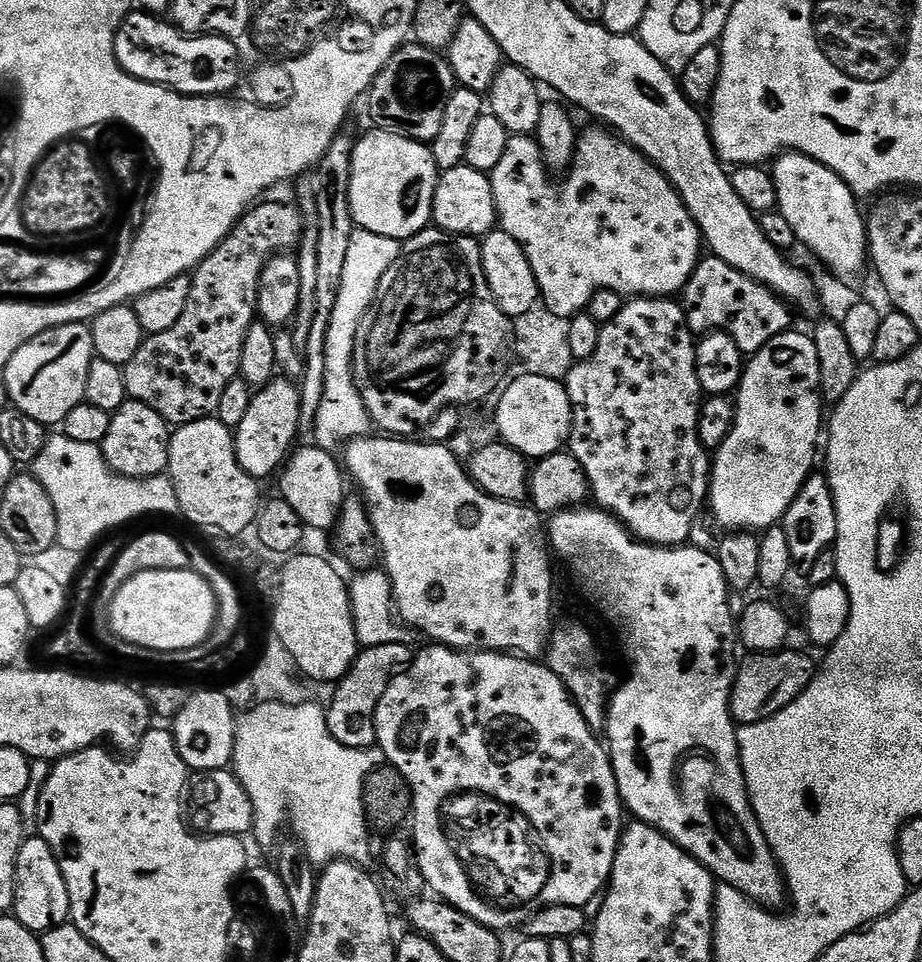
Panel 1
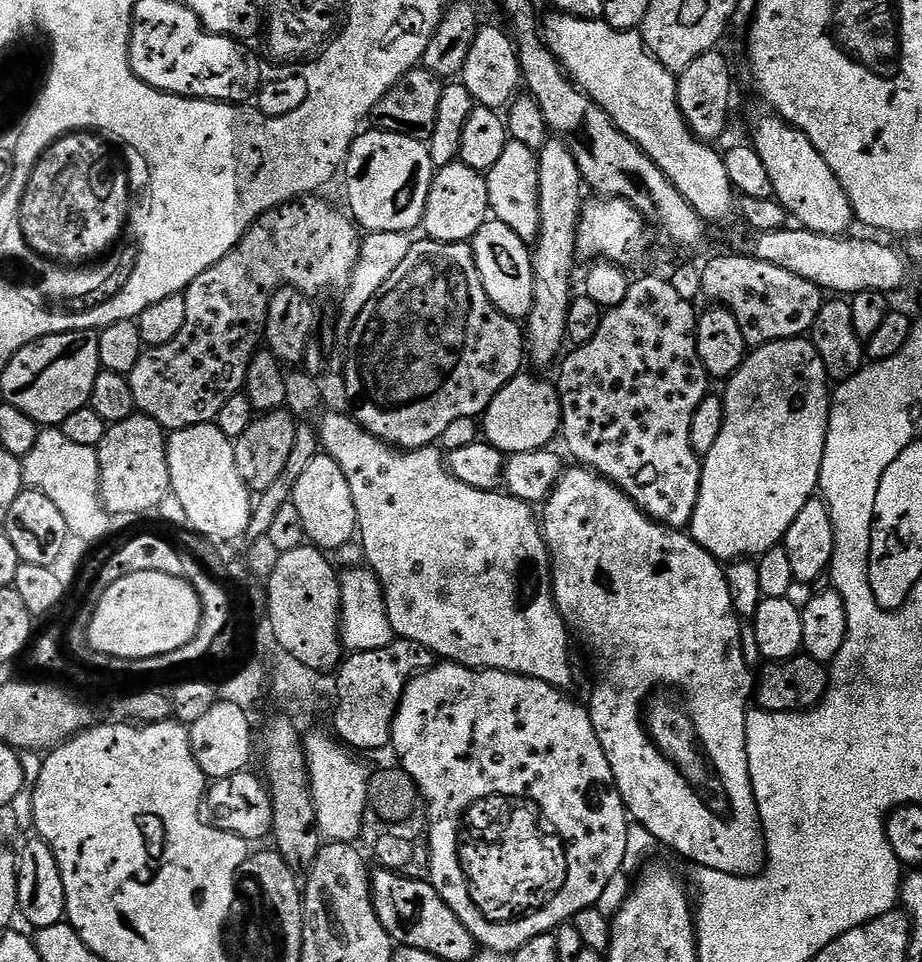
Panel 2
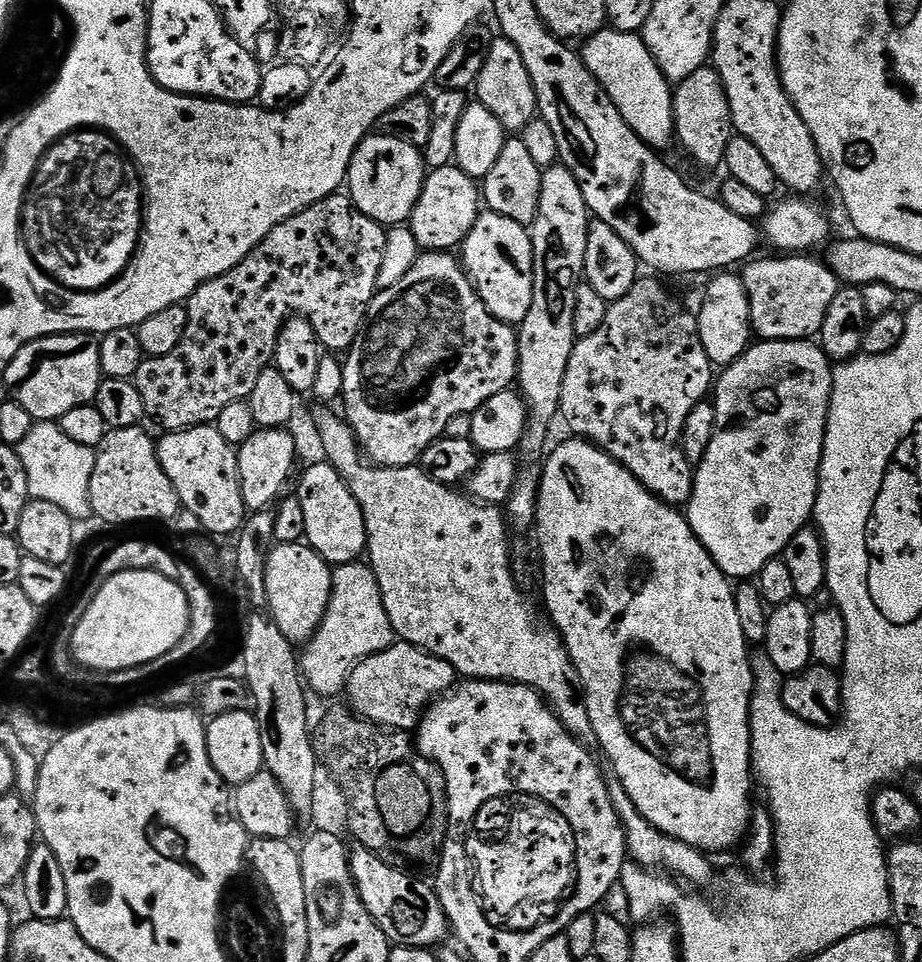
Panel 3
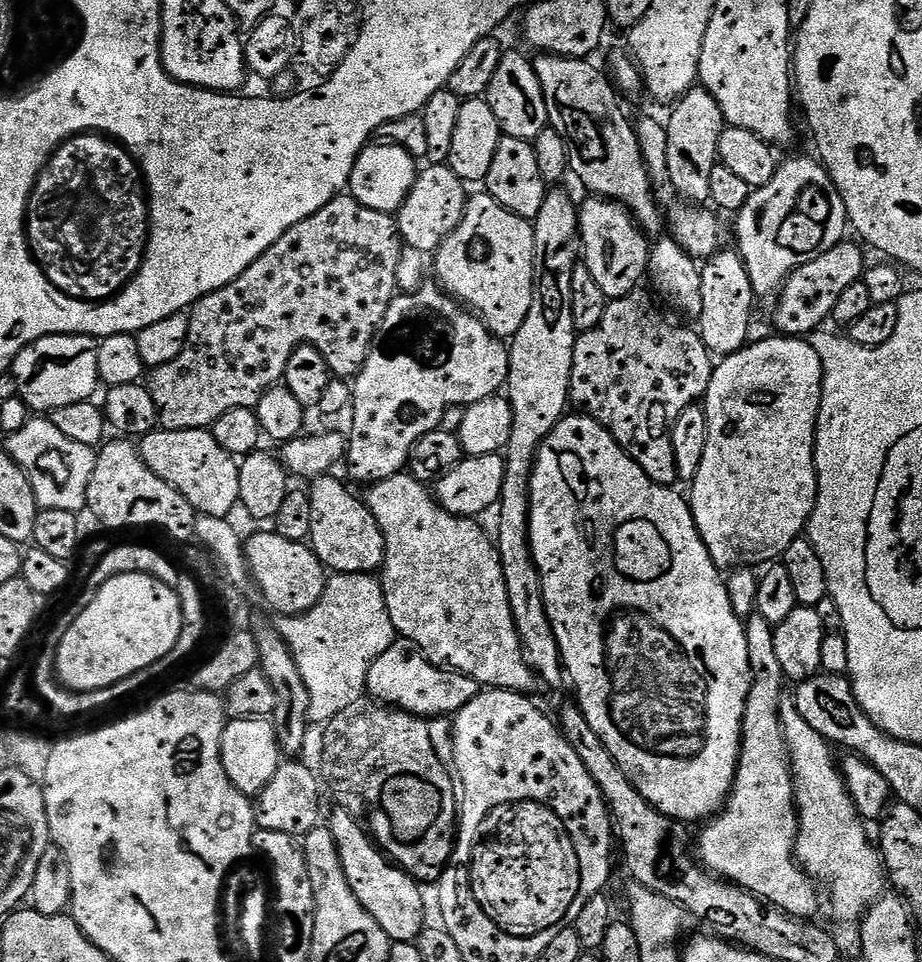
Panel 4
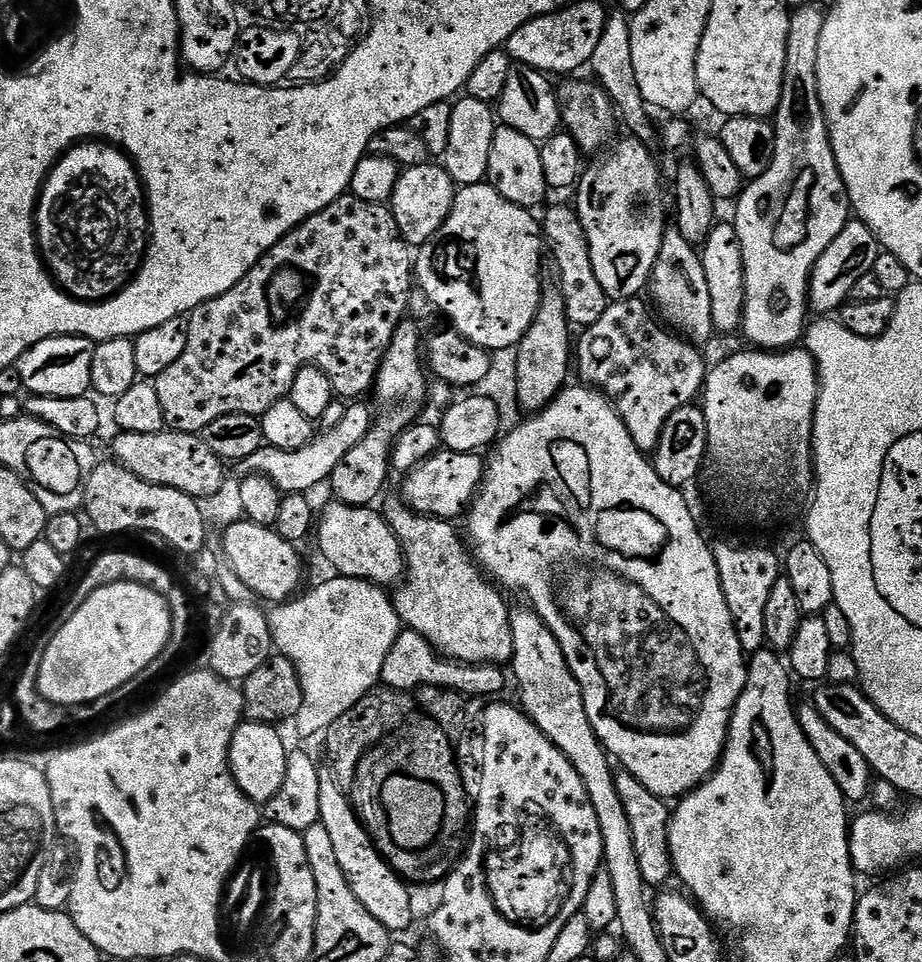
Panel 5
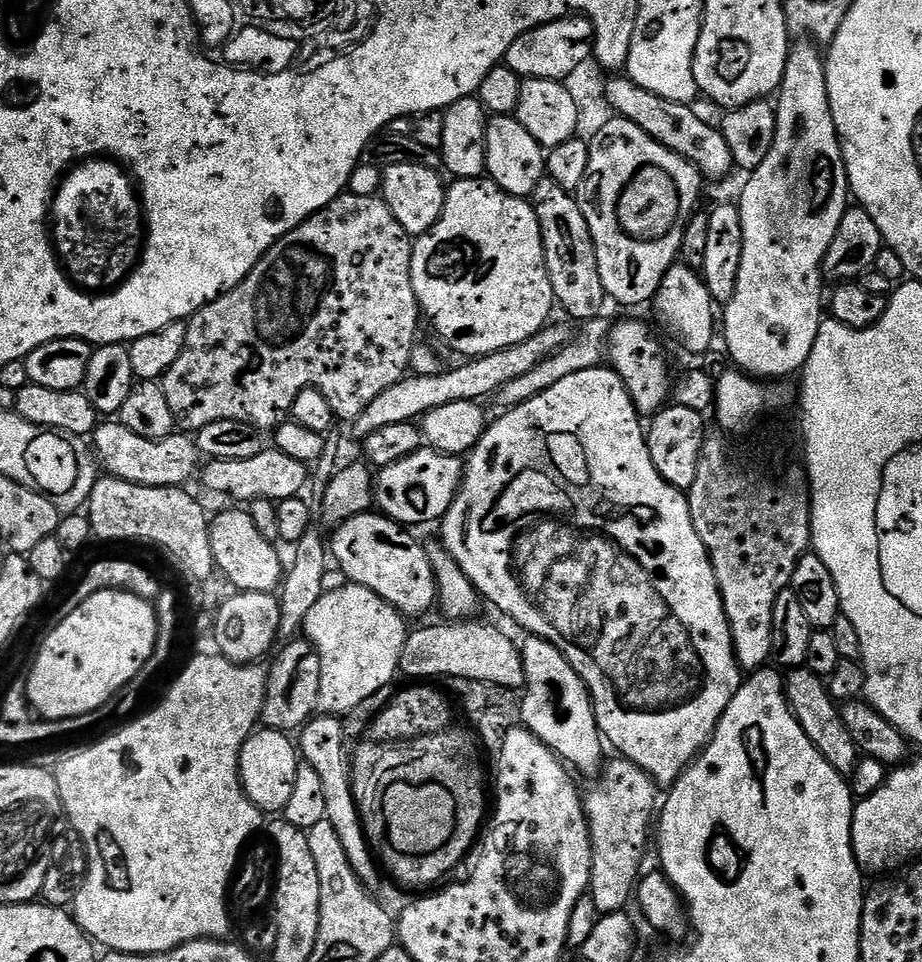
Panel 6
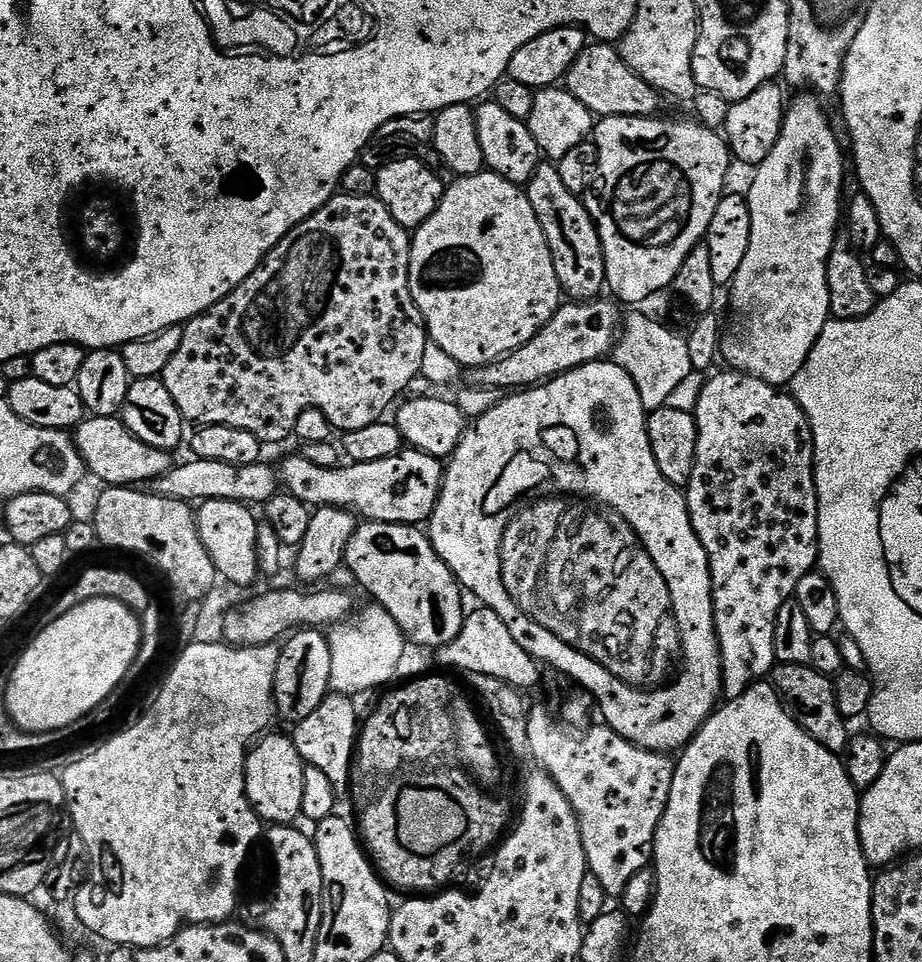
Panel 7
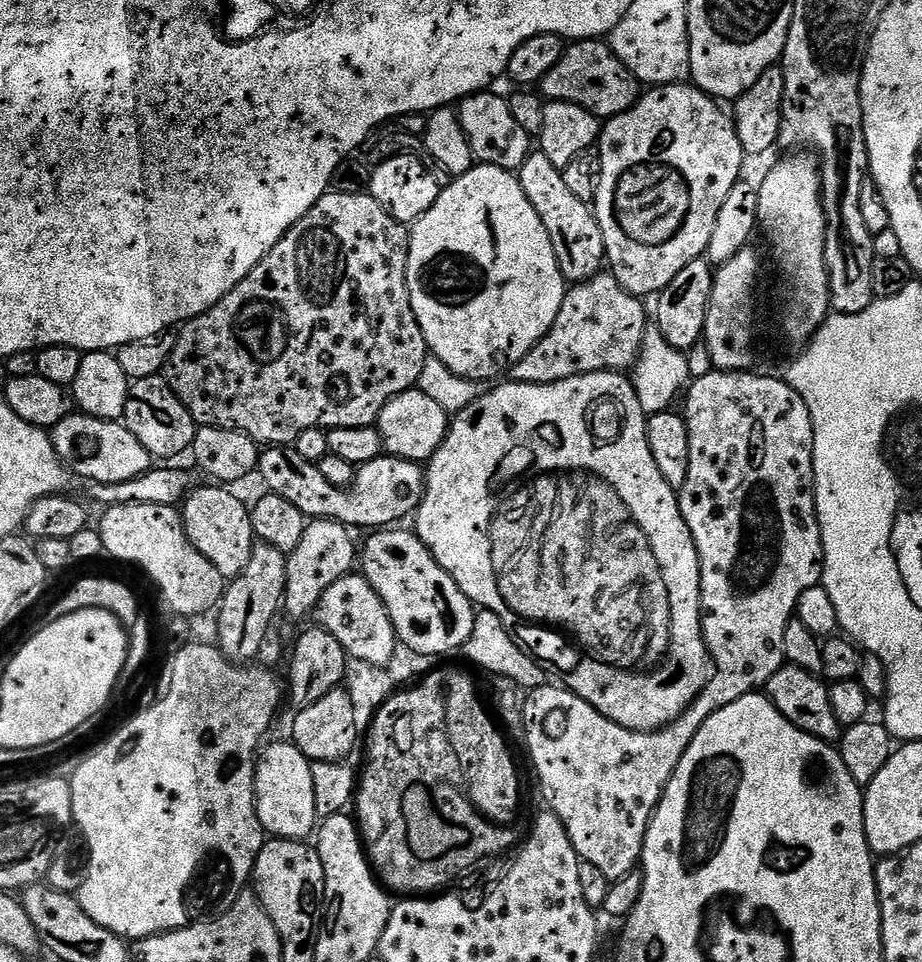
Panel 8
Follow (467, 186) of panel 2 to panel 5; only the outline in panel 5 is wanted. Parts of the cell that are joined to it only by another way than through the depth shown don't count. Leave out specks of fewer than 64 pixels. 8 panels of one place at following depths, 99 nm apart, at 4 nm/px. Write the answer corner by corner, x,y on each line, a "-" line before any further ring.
429,162
401,171
398,182
394,186
390,207
394,214
394,222
398,222
398,230
408,245
419,246
430,242
430,238
434,238
434,234
442,230
442,222
446,222
454,206
457,191
457,184
439,163

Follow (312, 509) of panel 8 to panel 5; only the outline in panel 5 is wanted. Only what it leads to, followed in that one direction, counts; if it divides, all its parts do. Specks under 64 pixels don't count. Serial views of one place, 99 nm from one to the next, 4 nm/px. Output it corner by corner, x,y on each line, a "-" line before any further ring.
441,450
403,477
402,499
423,516
433,516
449,522
459,521
459,516
461,519
467,513
477,492
480,491
485,467
486,460
483,455
475,452

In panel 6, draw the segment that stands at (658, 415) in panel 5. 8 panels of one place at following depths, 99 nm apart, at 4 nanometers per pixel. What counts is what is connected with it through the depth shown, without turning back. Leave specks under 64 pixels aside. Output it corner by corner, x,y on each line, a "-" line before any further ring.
616,320
608,333
606,360
626,386
636,411
651,418
669,403
674,392
674,379
668,369
668,356
656,336
640,320

